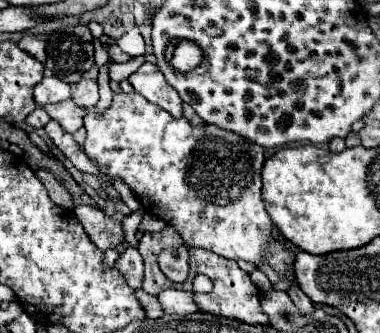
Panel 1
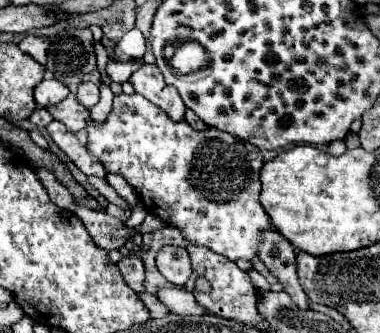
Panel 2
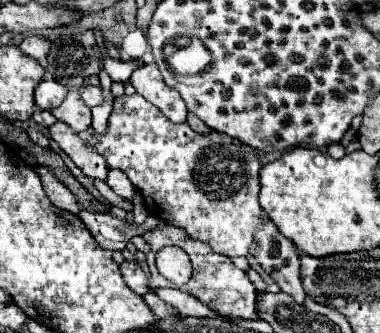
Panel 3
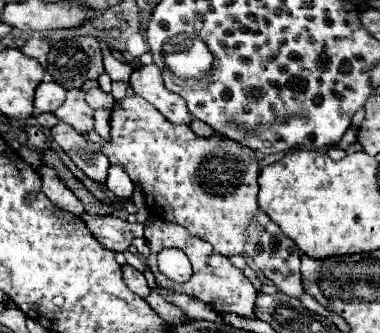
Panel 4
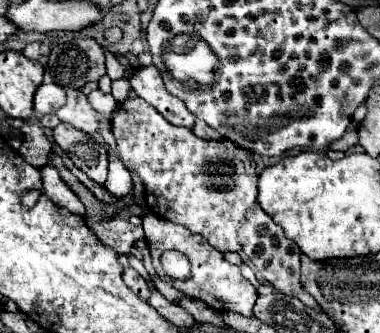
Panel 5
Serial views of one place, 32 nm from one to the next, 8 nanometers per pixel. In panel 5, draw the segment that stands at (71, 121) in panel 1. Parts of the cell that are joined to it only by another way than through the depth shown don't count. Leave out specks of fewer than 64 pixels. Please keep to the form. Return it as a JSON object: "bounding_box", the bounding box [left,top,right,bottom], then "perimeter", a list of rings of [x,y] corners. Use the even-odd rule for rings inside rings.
{"bounding_box":[56,90,100,134],"perimeter":[[[68,90],[68,102],[56,112],[56,116],[62,122],[72,124],[88,134],[100,130],[98,112],[88,104],[86,96],[80,90]]]}

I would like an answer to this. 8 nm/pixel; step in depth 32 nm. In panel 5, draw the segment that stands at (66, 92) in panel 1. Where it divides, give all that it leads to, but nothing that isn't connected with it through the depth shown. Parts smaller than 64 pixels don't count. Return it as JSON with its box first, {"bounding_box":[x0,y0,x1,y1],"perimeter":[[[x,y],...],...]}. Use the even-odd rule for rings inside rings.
{"bounding_box":[34,84,66,116],"perimeter":[[[42,84],[42,86],[36,90],[34,112],[36,112],[38,116],[54,114],[58,108],[64,106],[64,100],[66,100],[64,88],[60,88],[58,84]]]}

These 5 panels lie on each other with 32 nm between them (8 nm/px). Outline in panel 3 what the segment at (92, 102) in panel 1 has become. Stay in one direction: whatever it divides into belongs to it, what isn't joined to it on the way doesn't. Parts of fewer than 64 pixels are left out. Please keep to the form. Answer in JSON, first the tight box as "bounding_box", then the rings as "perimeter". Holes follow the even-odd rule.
{"bounding_box":[80,86,104,108],"perimeter":[[[82,86],[80,92],[82,92],[82,100],[84,100],[84,104],[90,106],[90,108],[94,108],[94,106],[98,106],[98,104],[104,102],[102,90],[100,90],[98,86]]]}

